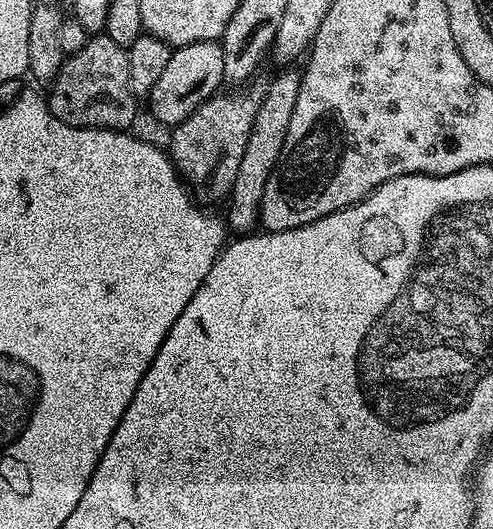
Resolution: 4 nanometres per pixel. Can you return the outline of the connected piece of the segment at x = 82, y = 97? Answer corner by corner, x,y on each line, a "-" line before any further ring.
103,34
93,35
73,56
65,59
50,85
48,108
62,122
79,128
131,129
136,120
138,97
130,90
128,53

